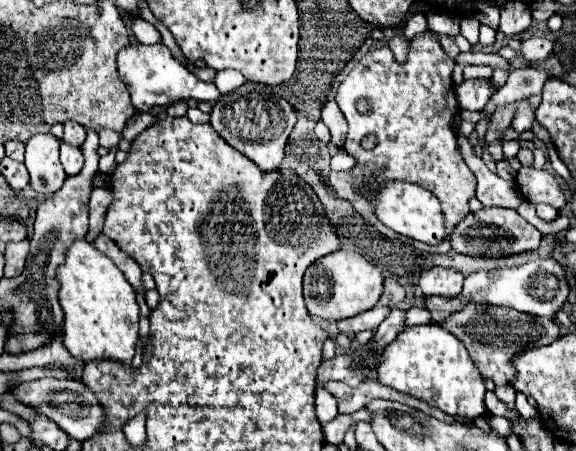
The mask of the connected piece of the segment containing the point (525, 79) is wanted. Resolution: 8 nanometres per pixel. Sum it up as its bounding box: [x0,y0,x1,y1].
[476,68,550,140]

